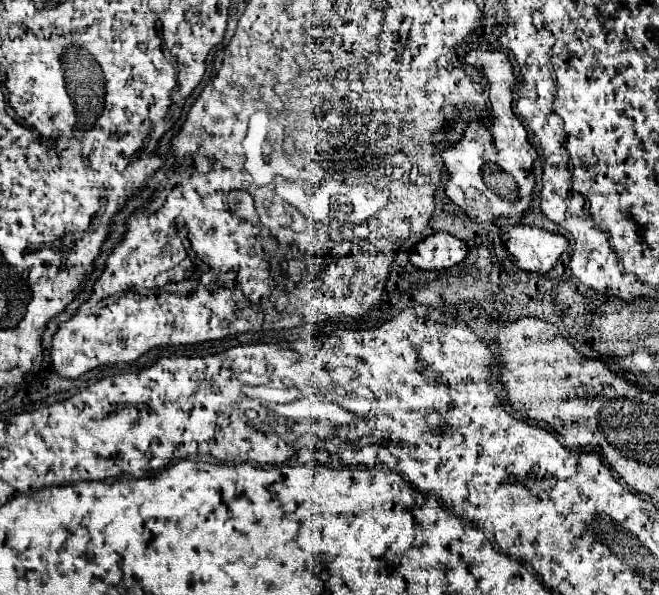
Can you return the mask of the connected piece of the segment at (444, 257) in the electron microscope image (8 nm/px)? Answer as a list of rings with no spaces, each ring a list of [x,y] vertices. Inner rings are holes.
[[[434,232],[428,238],[414,244],[410,252],[410,262],[422,270],[442,270],[462,262],[466,254],[466,242],[446,232]]]

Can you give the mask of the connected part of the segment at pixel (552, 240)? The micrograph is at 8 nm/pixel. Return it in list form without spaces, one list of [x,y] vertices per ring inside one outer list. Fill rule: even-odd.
[[[508,224],[500,230],[500,236],[504,238],[512,262],[526,272],[546,274],[560,254],[568,250],[568,240],[564,236],[534,226]]]

